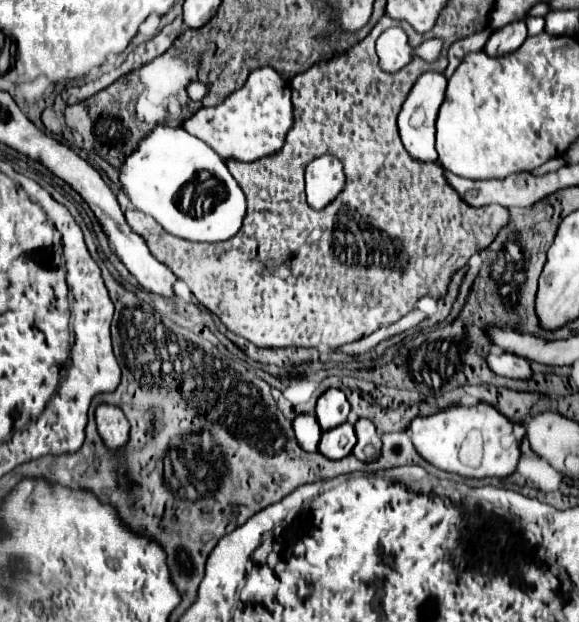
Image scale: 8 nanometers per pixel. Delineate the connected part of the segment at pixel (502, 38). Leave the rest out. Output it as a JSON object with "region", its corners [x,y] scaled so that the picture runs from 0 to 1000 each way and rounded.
{"region":[[[883,35],[848,55],[848,61],[838,71],[838,84],[851,93],[862,87],[883,87],[883,80],[893,80],[910,61],[910,42],[907,35]]]}

